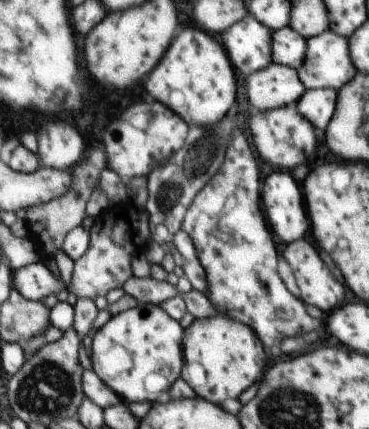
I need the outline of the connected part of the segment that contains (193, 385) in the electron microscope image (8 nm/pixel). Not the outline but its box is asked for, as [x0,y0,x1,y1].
[181,314,265,405]

